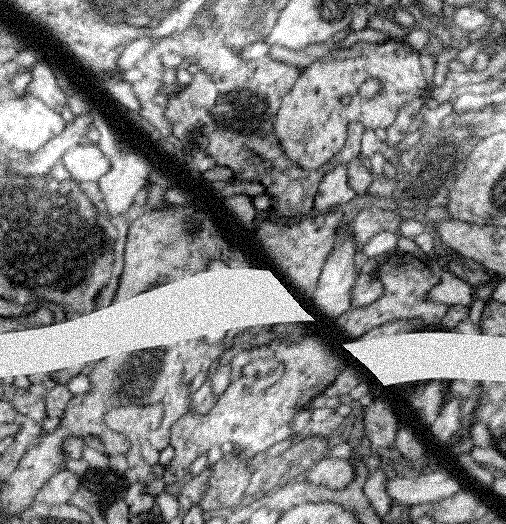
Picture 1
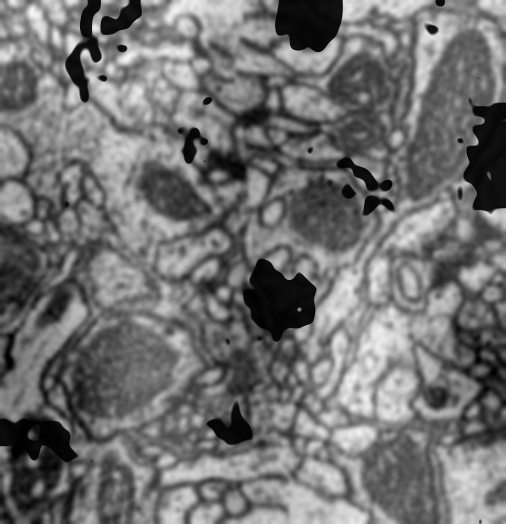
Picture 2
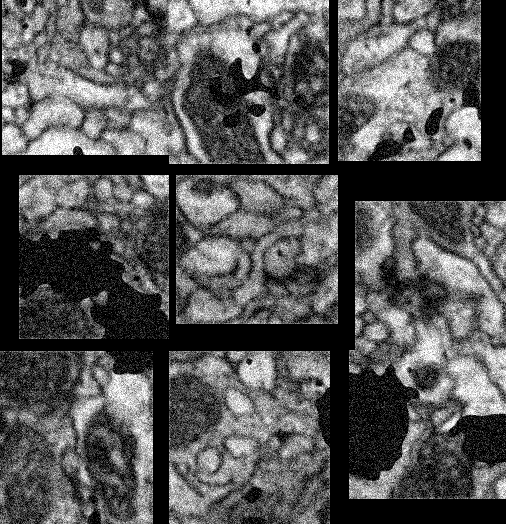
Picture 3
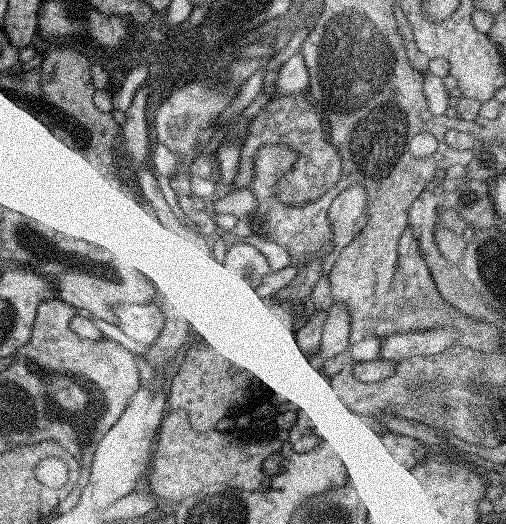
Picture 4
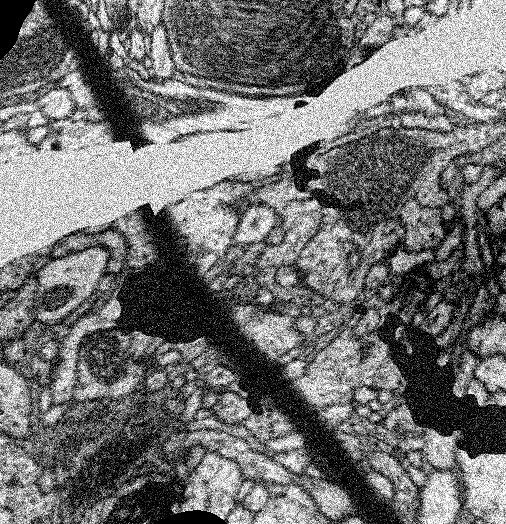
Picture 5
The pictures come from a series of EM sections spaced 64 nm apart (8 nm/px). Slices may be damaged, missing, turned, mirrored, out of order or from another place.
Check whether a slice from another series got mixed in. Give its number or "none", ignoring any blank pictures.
4

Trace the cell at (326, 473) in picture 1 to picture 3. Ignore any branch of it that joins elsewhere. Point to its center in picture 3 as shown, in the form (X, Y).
(55, 110)

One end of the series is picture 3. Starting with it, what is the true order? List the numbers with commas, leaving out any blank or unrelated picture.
3, 2, 5, 1

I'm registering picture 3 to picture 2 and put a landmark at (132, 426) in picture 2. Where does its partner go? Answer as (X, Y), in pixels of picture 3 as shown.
(10, 418)

